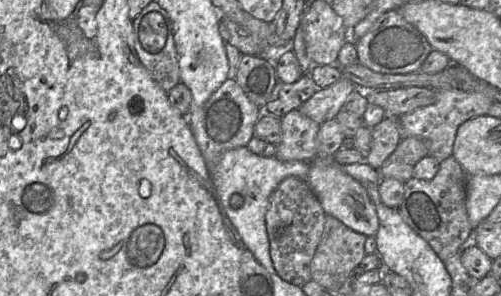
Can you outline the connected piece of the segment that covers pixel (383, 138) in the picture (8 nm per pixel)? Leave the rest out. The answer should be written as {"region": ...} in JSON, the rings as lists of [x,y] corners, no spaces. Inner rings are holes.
{"region":[[[384,117],[372,128],[371,149],[365,162],[378,171],[401,141],[398,117]]]}

